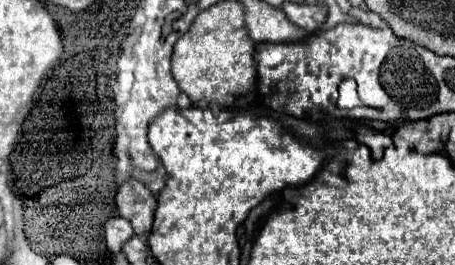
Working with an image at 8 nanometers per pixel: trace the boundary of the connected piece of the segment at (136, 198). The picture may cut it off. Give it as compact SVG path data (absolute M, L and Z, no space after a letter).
M137 179L125 181L117 189L117 211L121 217L131 221L135 235L145 237L151 231L155 209L157 209L157 197Z

